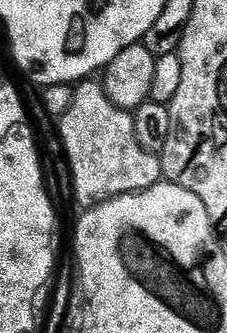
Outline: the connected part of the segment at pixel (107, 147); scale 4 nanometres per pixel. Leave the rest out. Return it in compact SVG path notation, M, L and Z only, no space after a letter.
M95 79L79 81L74 89L73 101L58 120L58 126L64 152L68 155L68 168L72 171L72 192L81 209L95 208L116 196L141 192L161 183L160 157L144 150L138 142L133 113L114 106L114 102L106 98L103 83Z

